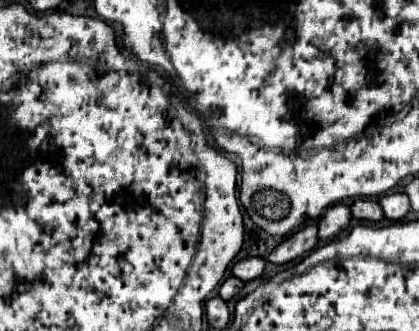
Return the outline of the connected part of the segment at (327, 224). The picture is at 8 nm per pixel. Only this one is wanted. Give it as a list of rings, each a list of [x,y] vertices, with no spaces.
[[[338,203],[338,205],[330,207],[330,209],[324,213],[324,217],[320,219],[320,223],[318,223],[318,227],[320,227],[318,237],[320,237],[322,241],[328,241],[328,239],[336,237],[340,231],[344,231],[344,229],[348,227],[350,219],[352,219],[352,215],[350,215],[350,207],[348,207],[348,205]]]

